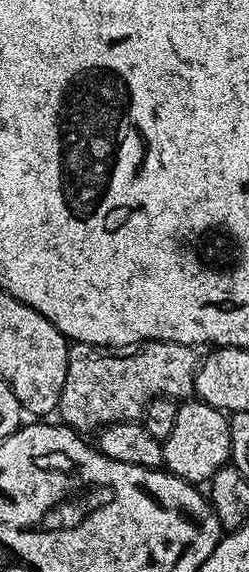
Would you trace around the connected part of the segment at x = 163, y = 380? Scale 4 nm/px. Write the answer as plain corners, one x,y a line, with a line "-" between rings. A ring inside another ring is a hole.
146,340
143,344
129,344
128,346
116,346
104,348
101,344
69,345
68,370
64,390
60,394
56,412
61,423
67,428
74,429
79,434
97,433
110,424
119,424
125,420
137,421
146,411
148,402
155,400
157,396
169,396
171,398
190,398
195,395
194,376
198,373
200,356
189,344
173,344
167,340

